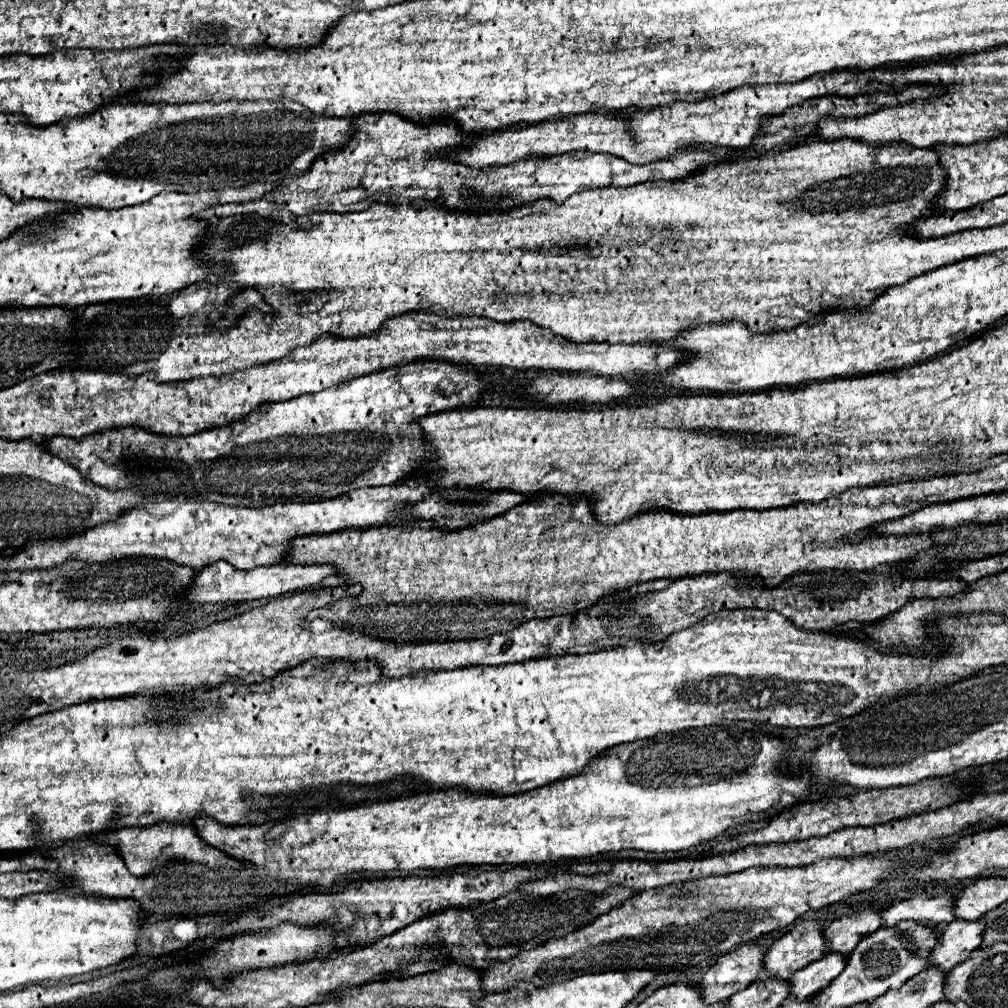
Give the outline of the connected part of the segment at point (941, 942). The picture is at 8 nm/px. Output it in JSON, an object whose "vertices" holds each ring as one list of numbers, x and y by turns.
{"vertices":[[984,918,974,922,970,920,952,920,950,924,938,926,938,944,932,950,932,964,944,972,952,970,956,964,970,958,970,952,980,948,982,932,986,928]]}

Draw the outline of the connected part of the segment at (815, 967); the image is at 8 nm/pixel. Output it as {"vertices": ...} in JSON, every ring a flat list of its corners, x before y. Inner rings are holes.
{"vertices":[[828,952,824,958,808,964,790,978,792,996,798,996,798,1000,802,1000,802,996,816,996,844,970,844,966,846,966,844,954]]}

